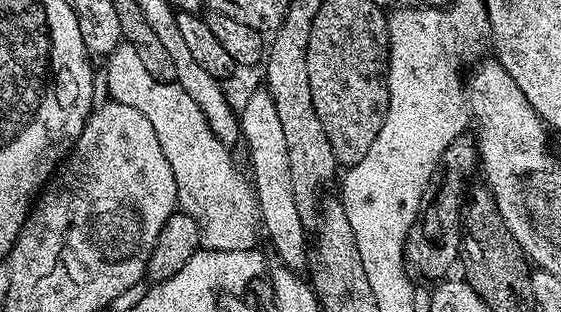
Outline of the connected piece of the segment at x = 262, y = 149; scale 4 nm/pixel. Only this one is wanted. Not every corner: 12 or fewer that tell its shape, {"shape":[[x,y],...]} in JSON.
{"shape":[[268,90],[239,108],[260,227],[282,265],[307,264],[287,141]]}

